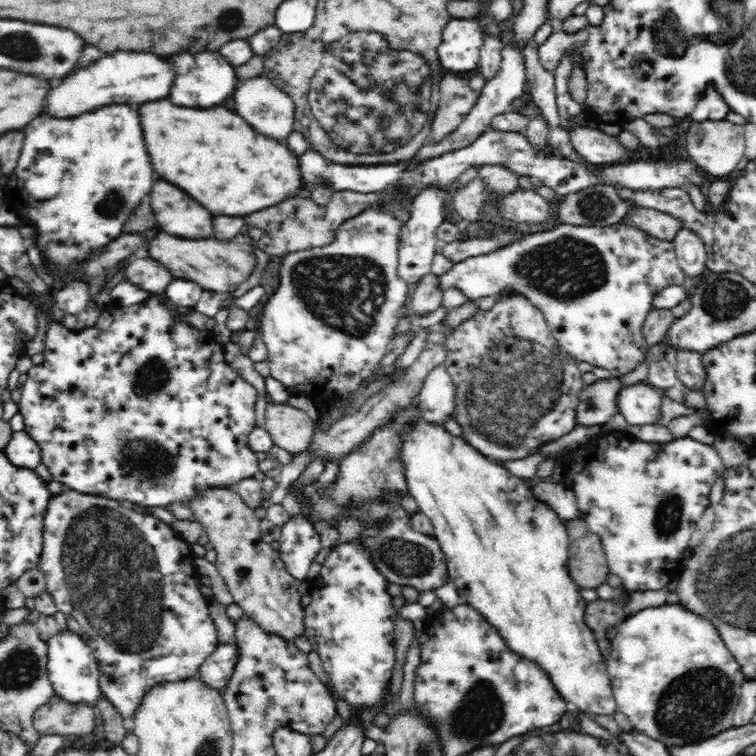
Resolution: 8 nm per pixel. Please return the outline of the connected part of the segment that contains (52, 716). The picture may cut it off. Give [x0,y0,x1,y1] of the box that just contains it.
[33,694,98,735]

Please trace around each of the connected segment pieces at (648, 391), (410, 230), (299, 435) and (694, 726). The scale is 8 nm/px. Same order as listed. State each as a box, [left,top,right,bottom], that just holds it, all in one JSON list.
[[619,382,662,425],[398,189,445,284],[264,404,317,455],[606,604,746,747]]

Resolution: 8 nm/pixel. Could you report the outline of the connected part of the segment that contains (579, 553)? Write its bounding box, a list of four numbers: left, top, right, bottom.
[567,517,610,589]

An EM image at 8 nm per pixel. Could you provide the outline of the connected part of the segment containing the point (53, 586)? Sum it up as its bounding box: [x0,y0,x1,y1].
[37,489,219,718]

